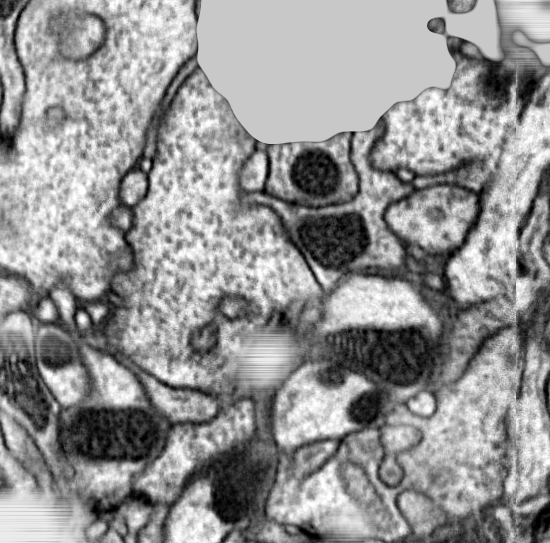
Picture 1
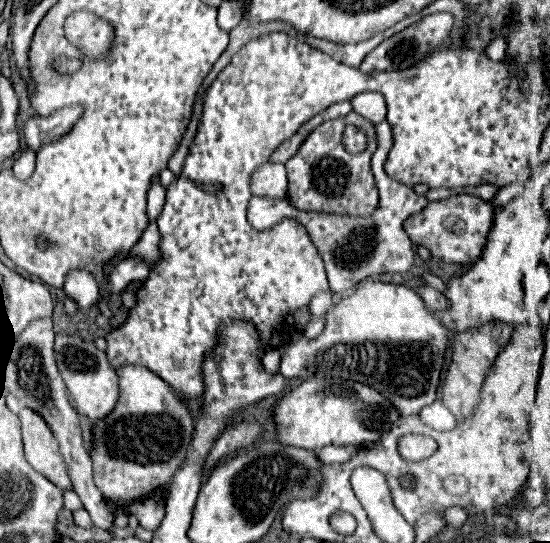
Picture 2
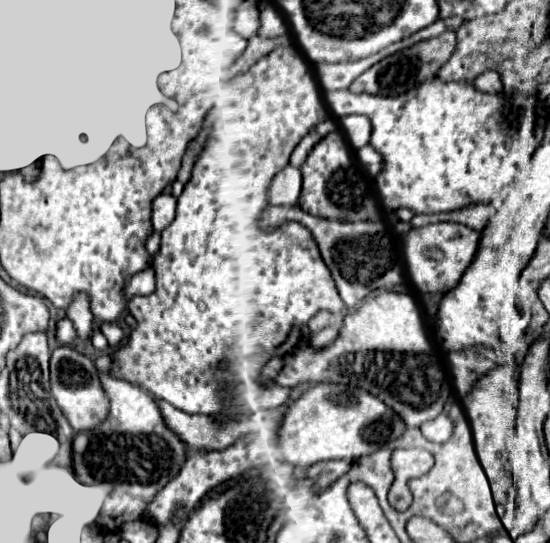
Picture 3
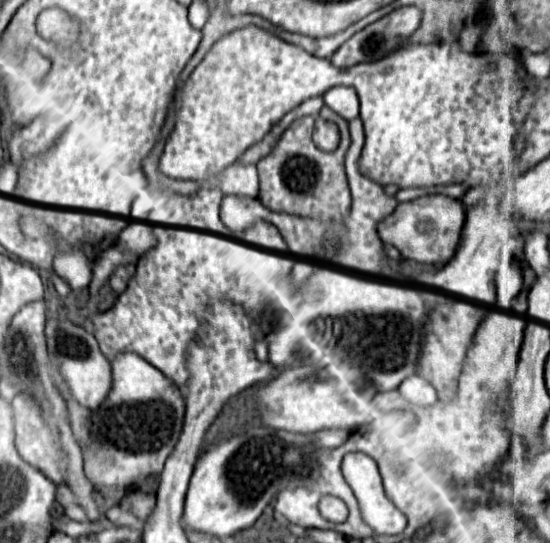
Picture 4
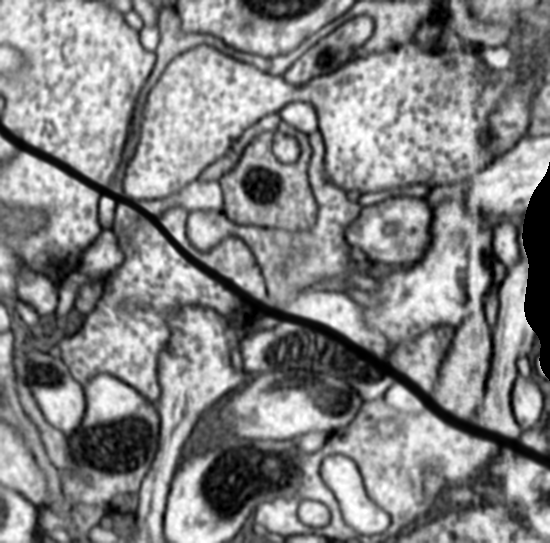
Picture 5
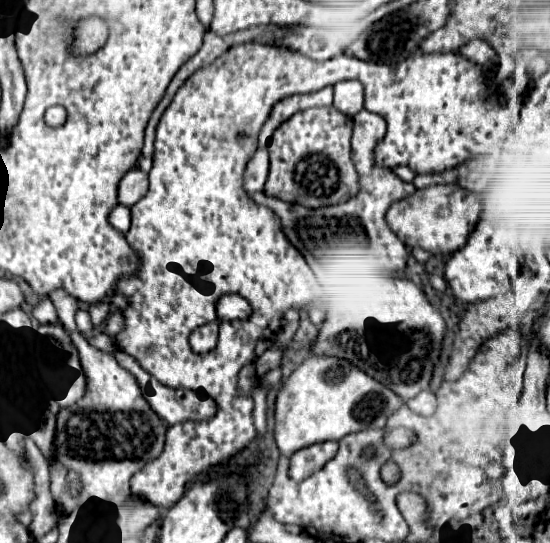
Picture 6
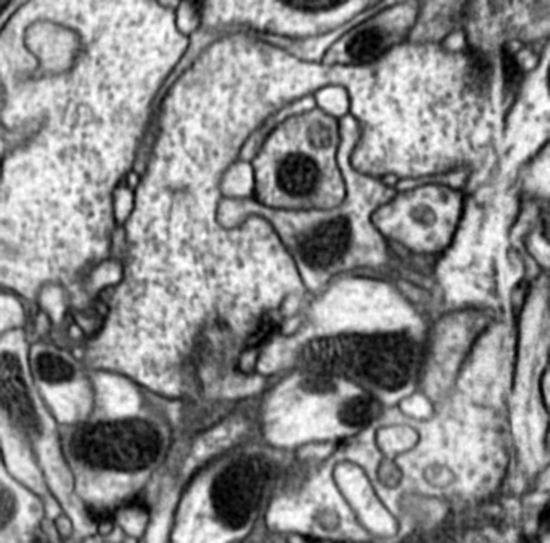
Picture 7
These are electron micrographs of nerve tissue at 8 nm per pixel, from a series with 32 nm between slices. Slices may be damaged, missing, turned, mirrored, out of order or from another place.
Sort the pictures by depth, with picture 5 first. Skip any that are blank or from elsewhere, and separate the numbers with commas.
5, 4, 2, 7, 3, 1, 6

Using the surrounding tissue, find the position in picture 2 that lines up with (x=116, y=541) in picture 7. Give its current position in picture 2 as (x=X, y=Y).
(x=132, y=535)

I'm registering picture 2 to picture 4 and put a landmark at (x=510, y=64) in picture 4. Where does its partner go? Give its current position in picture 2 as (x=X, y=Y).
(x=539, y=70)

